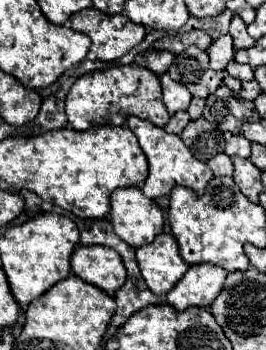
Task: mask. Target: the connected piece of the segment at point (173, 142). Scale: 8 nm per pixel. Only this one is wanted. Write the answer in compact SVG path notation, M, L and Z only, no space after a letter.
M131 116L127 118L127 126L135 132L135 136L139 138L139 144L147 156L147 162L149 162L149 176L147 180L143 182L143 194L147 198L159 198L159 196L169 196L171 194L171 188L175 184L181 184L181 186L187 186L191 188L193 192L197 192L199 196L203 194L205 186L209 184L209 180L213 178L213 172L211 168L207 166L207 162L201 162L197 160L191 150L183 144L183 140L177 136L177 134L167 134L163 128L155 126L153 122L149 120L141 120L137 116Z

